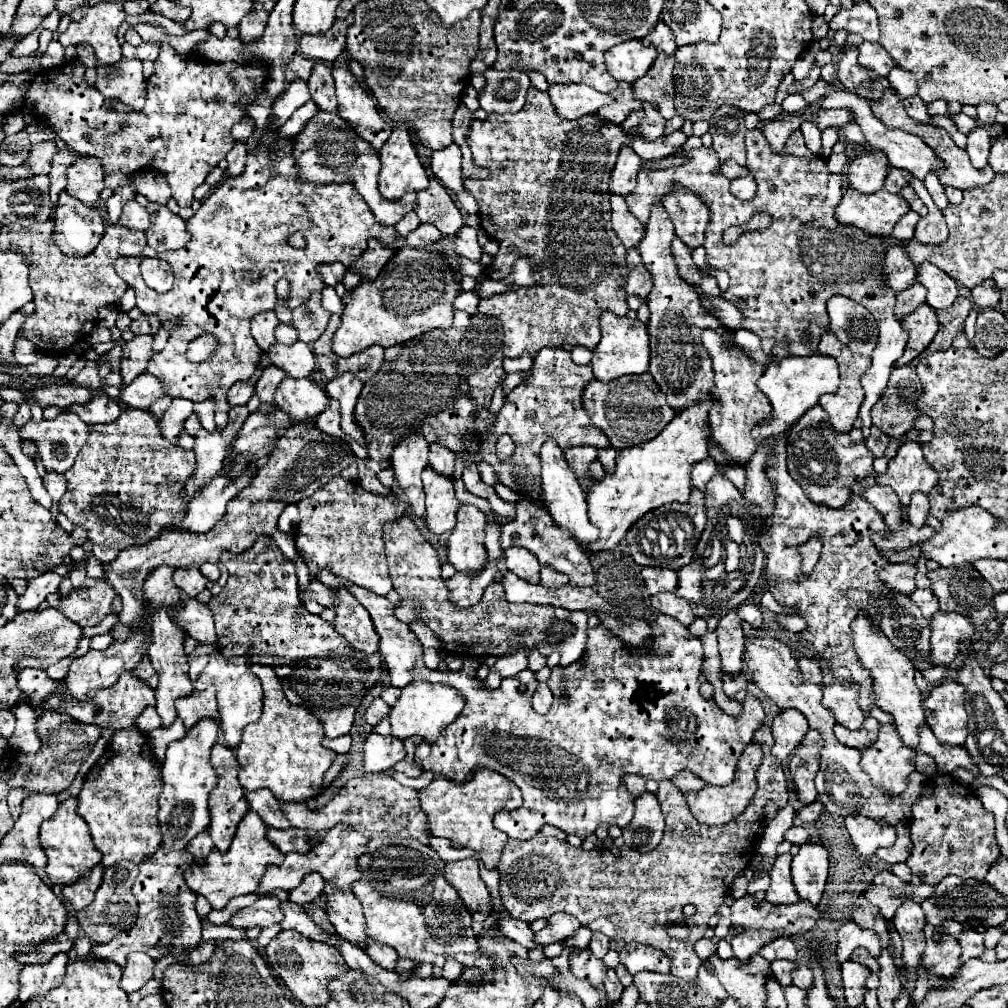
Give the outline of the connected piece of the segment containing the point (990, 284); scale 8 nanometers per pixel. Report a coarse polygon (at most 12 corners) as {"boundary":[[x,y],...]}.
{"boundary":[[993,279],[973,287],[971,297],[981,309],[997,307],[1001,289]]}

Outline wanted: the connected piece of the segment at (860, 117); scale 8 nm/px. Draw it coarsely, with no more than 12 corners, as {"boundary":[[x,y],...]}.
{"boundary":[[845,89],[821,99],[823,109],[849,109],[873,149],[891,165],[925,179],[941,163],[919,137],[877,119],[869,101]]}

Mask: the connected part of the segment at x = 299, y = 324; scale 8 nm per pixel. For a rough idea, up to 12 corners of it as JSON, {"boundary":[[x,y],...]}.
{"boundary":[[321,297],[293,309],[299,341],[313,343],[325,331],[331,313]]}

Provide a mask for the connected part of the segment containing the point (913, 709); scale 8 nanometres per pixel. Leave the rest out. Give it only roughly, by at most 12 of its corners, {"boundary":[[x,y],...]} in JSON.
{"boundary":[[853,621],[855,651],[873,675],[875,703],[893,715],[915,749],[929,711],[915,667],[871,629]]}

